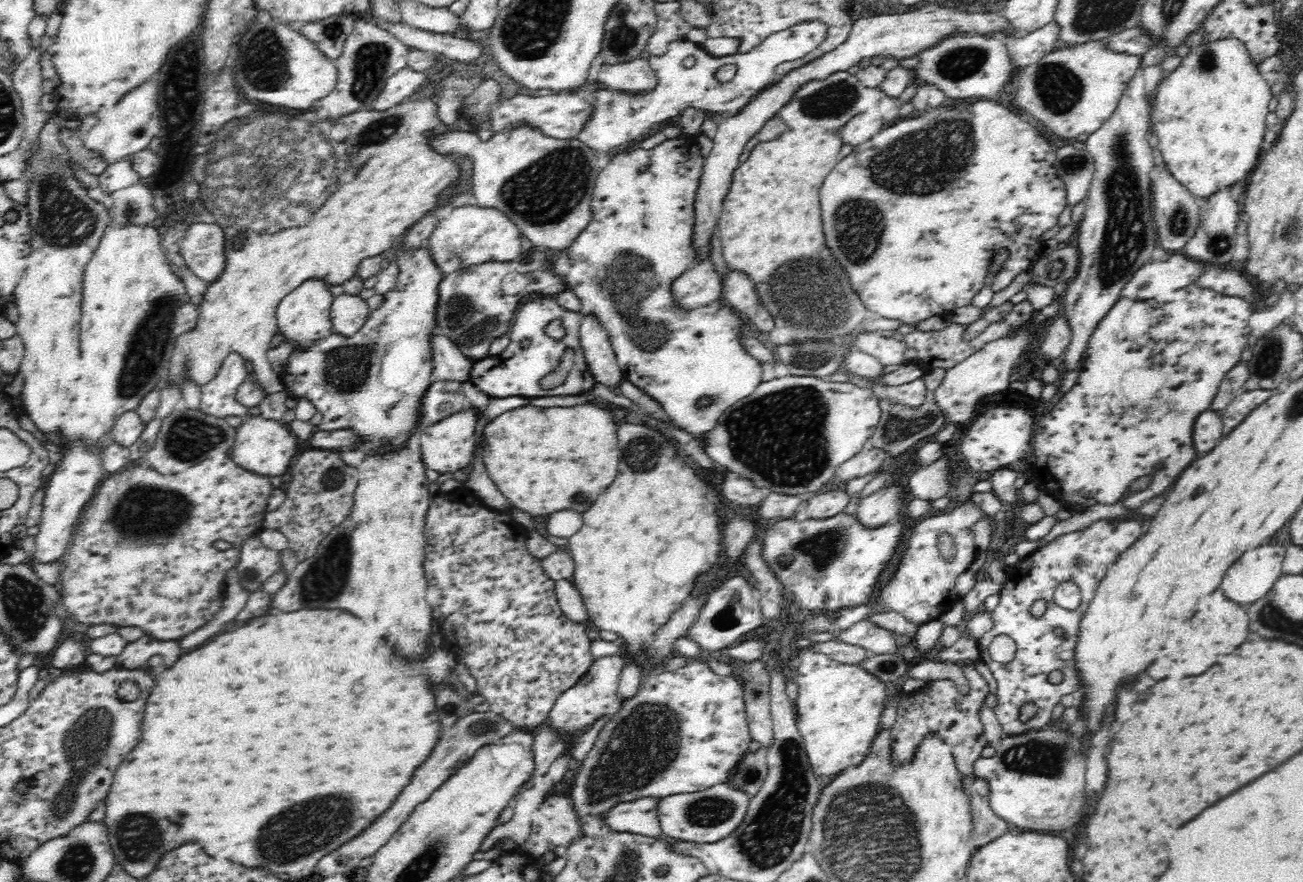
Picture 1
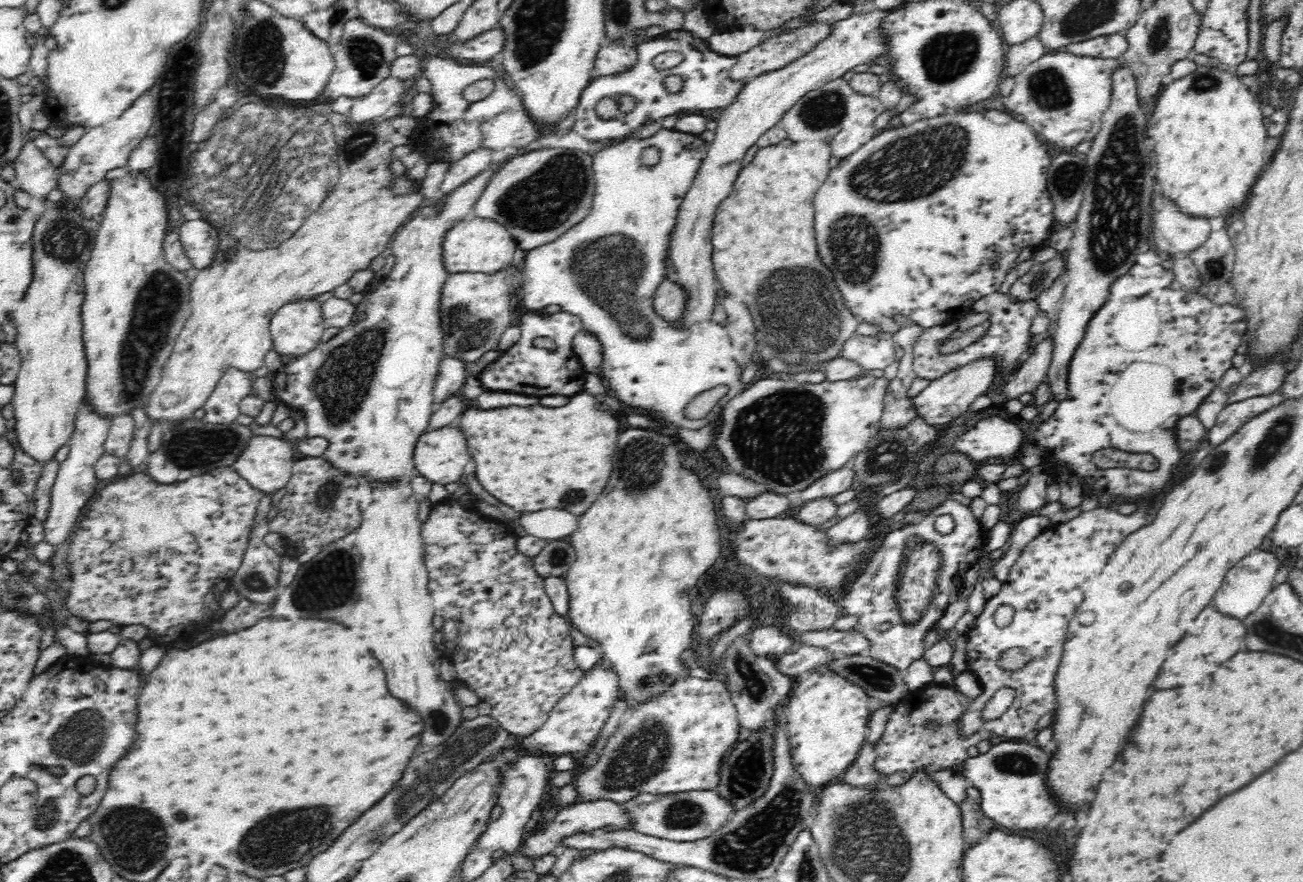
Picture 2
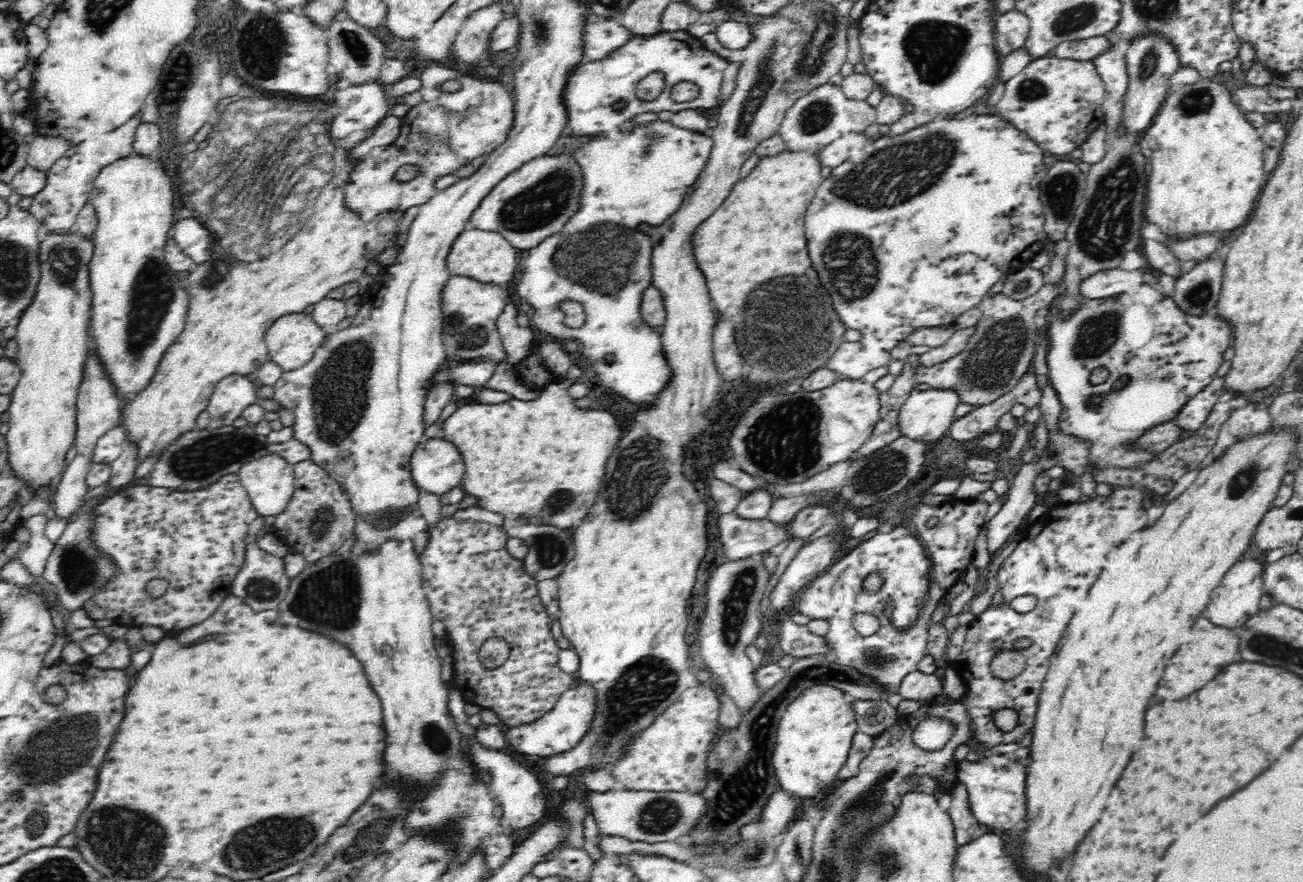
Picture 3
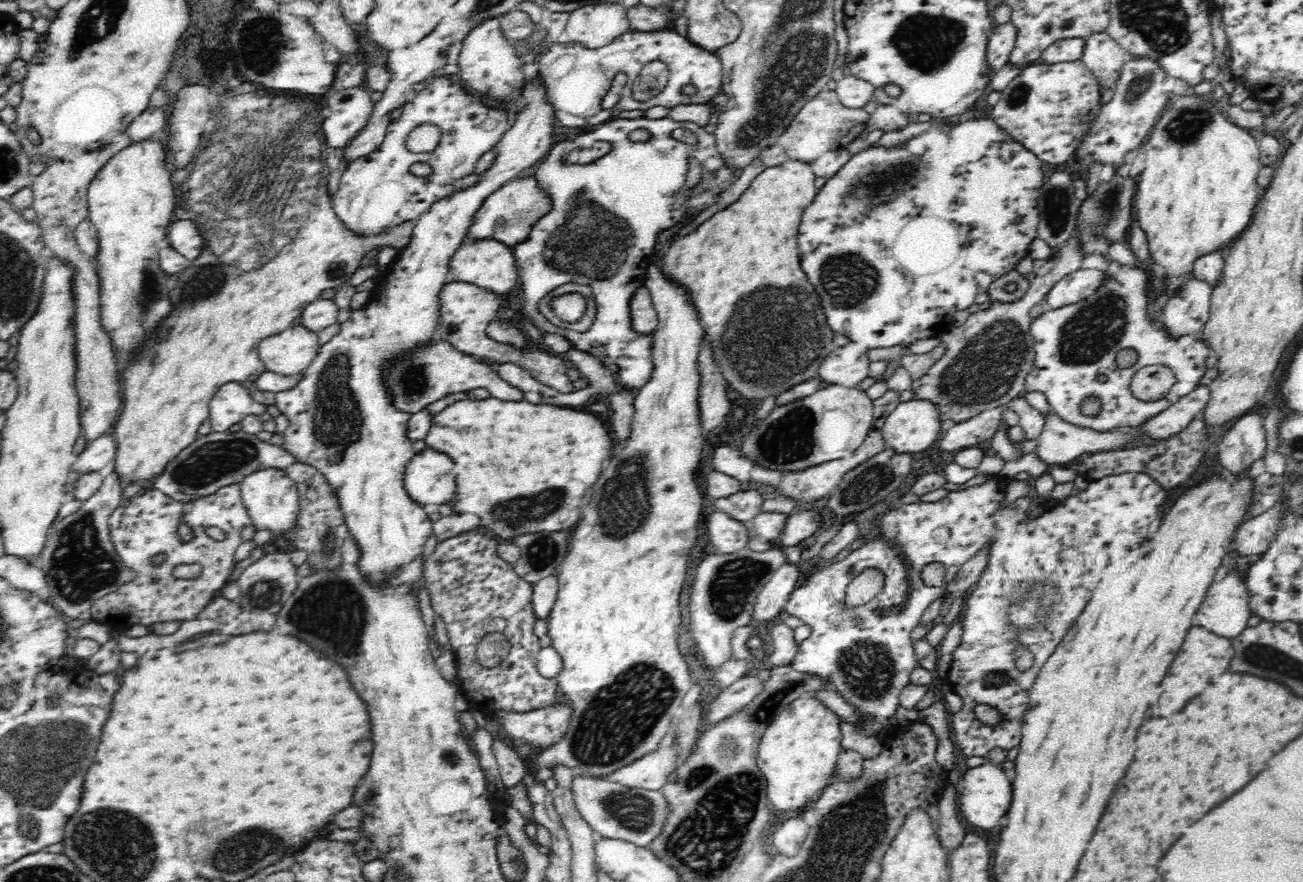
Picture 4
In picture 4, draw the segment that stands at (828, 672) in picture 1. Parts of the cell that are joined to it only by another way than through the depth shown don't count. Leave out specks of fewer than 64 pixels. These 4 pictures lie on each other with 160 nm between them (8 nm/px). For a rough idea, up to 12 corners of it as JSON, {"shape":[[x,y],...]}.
{"shape":[[794,699],[757,759],[773,810],[808,807],[836,780],[842,719]]}

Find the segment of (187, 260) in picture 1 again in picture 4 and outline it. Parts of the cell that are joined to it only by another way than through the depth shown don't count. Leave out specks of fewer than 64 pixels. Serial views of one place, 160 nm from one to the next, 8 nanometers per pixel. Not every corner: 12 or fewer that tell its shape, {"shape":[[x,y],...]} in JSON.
{"shape":[[192,219],[173,222],[170,246],[191,261],[205,242]]}

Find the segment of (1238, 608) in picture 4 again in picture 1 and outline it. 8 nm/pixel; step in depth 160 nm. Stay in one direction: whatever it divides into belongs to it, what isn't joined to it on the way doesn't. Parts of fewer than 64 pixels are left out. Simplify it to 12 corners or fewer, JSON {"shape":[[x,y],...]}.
{"shape":[[1265,542],[1226,571],[1222,590],[1247,606],[1282,574],[1286,548]]}

